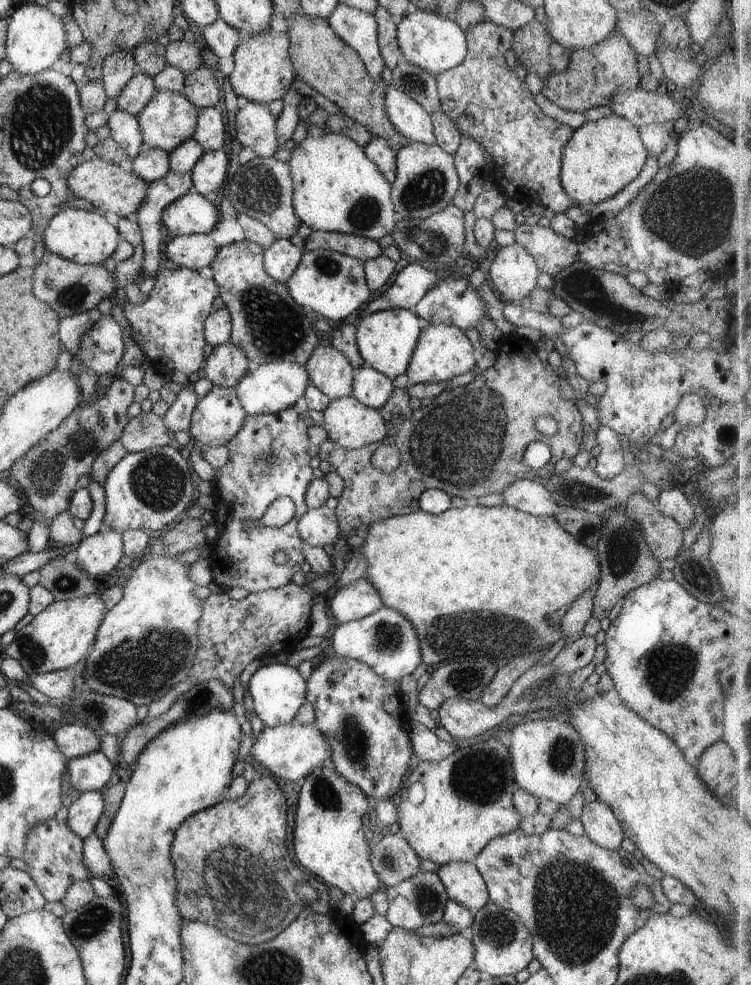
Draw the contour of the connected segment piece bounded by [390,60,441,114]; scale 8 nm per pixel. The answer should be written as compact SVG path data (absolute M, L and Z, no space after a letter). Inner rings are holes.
M406 60L391 69L390 84L419 102L430 114L441 110L437 77Z

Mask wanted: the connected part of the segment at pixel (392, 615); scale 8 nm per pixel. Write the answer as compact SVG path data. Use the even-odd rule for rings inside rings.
M383 606L364 618L339 623L331 638L330 653L366 663L378 676L391 681L400 681L422 664L416 629L401 612L390 607Z

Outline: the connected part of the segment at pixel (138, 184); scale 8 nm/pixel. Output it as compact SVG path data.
M96 156L76 165L67 178L68 186L76 198L84 198L102 208L111 218L126 217L133 220L146 198L149 184L134 171L124 171L118 163L111 163Z

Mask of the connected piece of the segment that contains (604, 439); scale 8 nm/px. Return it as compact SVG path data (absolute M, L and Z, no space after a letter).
M606 425L596 431L598 446L595 455L597 466L595 473L603 479L611 479L625 469L624 455L626 449L620 444L619 434Z

